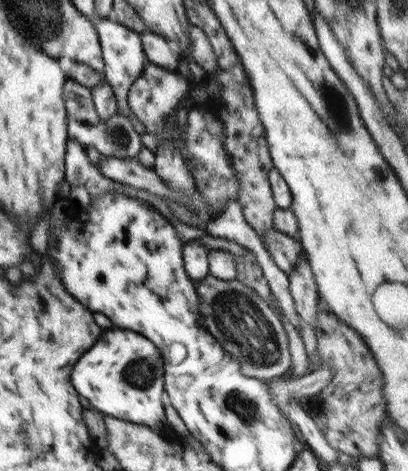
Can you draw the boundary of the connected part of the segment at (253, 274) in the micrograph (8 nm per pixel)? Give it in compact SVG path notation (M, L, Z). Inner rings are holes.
M244 247L244 254L235 256L234 261L236 261L236 279L256 291L264 299L264 302L268 303L272 311L276 312L278 318L282 320L282 311L278 308L277 302L274 302L276 298L270 290L270 286L268 286L268 280L262 274L262 268L260 268L256 256L250 252L250 248Z

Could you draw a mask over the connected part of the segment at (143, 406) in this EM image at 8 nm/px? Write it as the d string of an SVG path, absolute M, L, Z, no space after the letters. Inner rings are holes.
M116 328L98 337L96 344L76 362L70 378L76 393L86 398L95 411L166 432L164 373L162 354L153 342L133 330Z

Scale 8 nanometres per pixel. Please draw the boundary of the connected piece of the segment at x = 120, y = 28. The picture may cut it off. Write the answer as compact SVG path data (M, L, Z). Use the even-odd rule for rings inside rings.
M113 17L96 19L95 27L99 36L98 40L101 44L101 52L105 65L103 71L105 80L110 84L116 96L119 112L123 112L123 115L127 116L132 122L135 130L142 135L146 133L146 127L134 112L132 112L127 102L127 94L130 90L130 86L132 86L132 83L142 74L144 66L148 64L142 42L140 41L140 34L118 23Z

